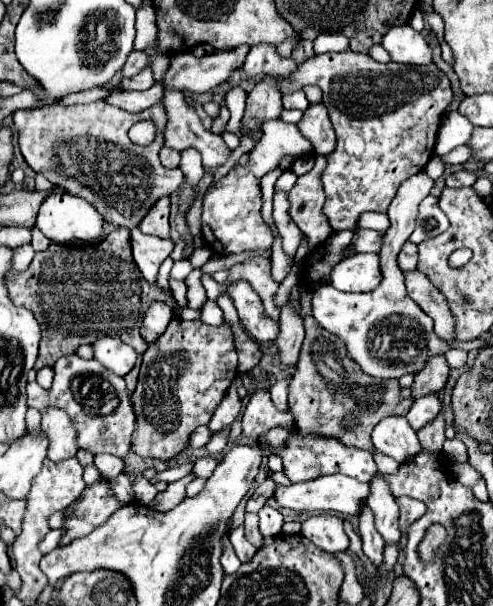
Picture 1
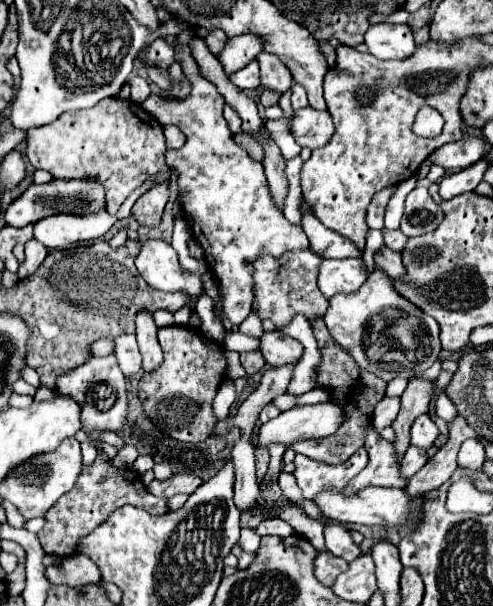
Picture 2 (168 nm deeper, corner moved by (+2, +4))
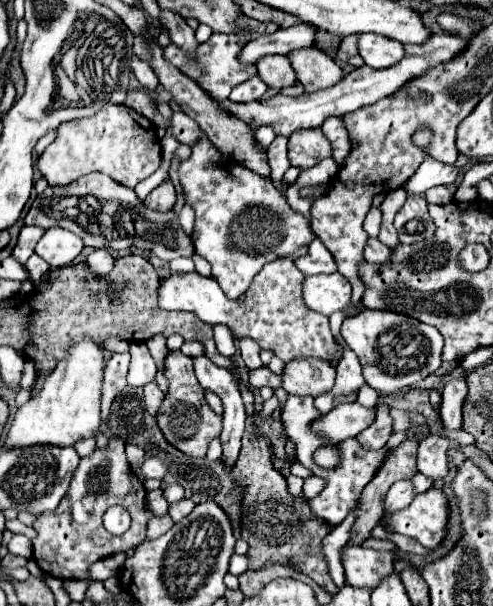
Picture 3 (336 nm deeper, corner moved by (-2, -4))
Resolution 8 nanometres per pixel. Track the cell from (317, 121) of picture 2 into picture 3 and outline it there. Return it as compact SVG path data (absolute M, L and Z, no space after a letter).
M320 127L298 129L288 137L288 157L294 167L314 167L318 161L332 155L332 143L326 139Z

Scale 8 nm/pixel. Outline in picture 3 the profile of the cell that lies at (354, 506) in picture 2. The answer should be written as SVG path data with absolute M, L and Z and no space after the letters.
M428 489L414 497L414 501L400 511L386 513L382 523L394 533L408 535L422 543L426 549L434 549L446 533L448 497L438 489Z

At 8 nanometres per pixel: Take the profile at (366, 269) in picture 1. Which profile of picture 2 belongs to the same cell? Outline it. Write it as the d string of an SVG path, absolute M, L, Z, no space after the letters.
M326 259L318 269L318 289L326 299L336 293L354 293L366 281L362 259Z

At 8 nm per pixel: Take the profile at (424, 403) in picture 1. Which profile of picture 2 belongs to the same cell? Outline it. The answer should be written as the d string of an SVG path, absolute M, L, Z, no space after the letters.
M422 415L414 421L414 425L412 425L412 445L414 447L428 451L434 445L436 437L438 437L438 427L434 425L434 421L428 415Z

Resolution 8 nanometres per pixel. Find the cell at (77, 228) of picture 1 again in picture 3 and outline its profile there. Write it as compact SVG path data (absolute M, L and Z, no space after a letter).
M52 227L48 229L36 245L36 255L40 255L50 267L64 267L74 261L82 251L84 243L78 235L68 229Z

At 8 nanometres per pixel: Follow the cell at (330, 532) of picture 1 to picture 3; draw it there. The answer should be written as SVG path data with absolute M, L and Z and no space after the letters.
M346 545L340 549L340 559L346 571L346 581L358 587L378 585L386 573L394 571L394 553L392 551L374 551L362 549L358 545Z

